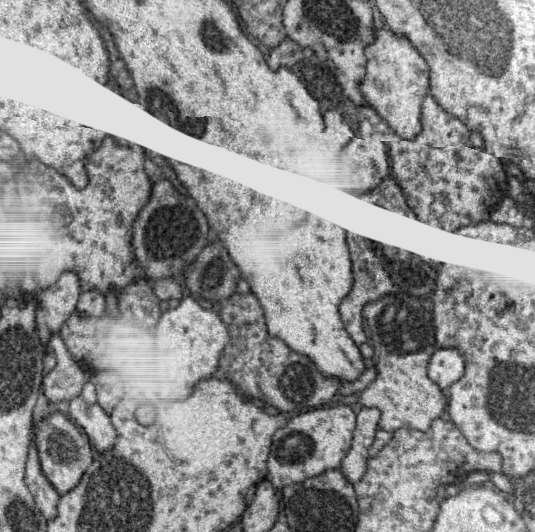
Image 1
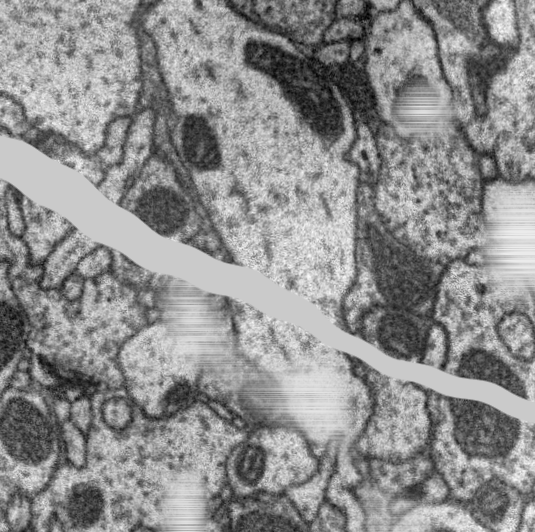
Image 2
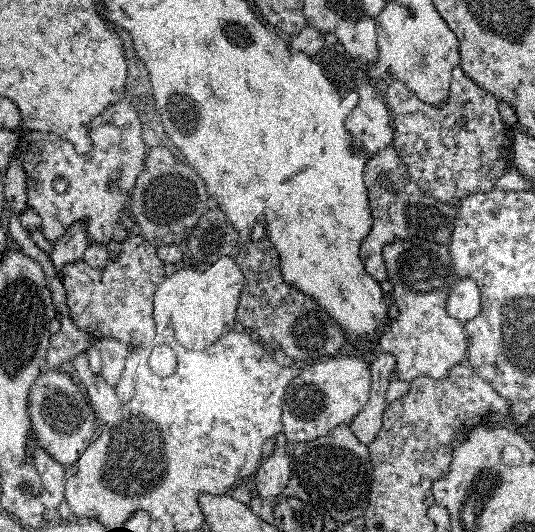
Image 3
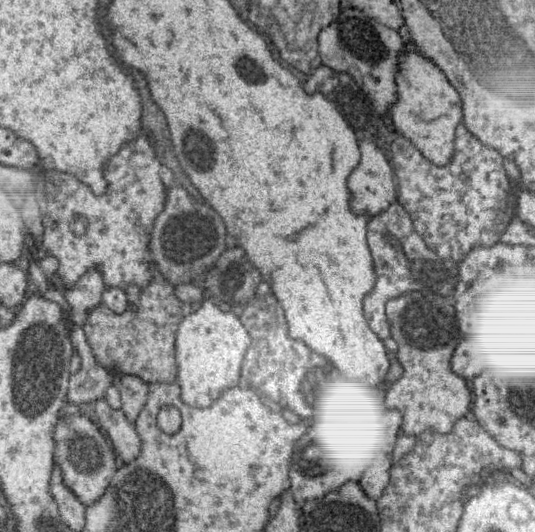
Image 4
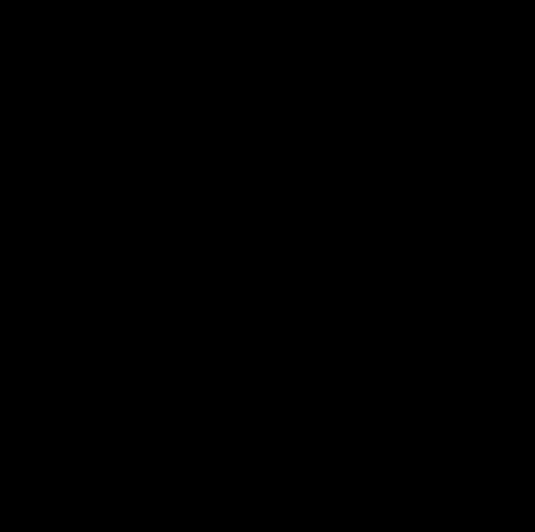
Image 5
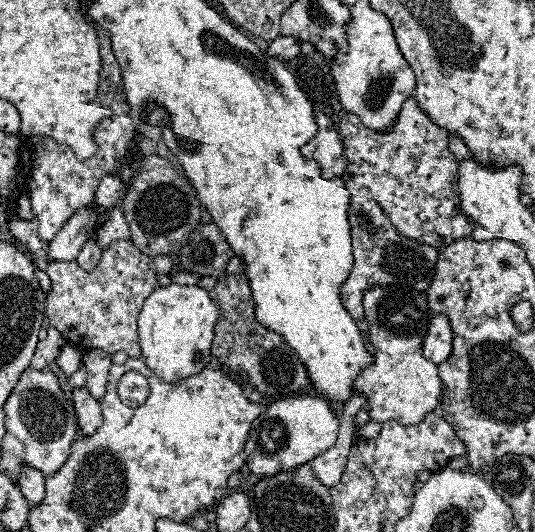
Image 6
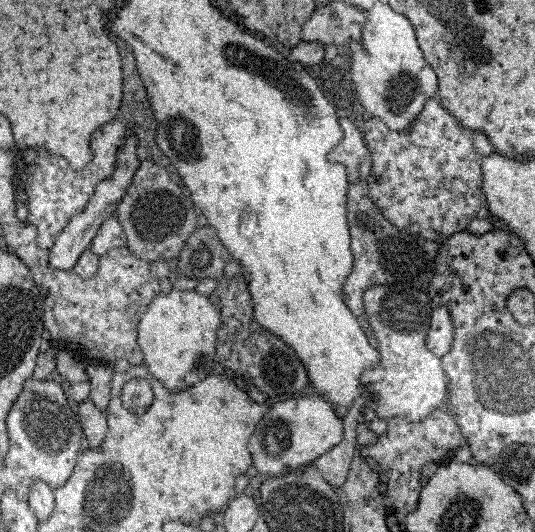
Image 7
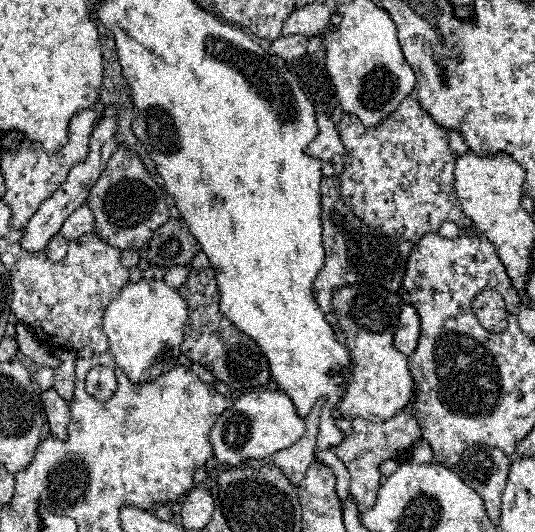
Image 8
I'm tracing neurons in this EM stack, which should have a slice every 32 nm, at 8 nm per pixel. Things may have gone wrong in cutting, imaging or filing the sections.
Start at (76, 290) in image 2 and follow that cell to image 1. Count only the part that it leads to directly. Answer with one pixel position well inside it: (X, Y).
(92, 302)

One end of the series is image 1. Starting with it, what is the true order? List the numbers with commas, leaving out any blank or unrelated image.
1, 4, 3, 6, 7, 8, 2

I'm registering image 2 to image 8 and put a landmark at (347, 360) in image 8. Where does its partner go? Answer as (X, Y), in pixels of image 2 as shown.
(365, 397)

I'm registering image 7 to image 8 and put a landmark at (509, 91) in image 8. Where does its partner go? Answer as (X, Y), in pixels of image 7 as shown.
(531, 86)

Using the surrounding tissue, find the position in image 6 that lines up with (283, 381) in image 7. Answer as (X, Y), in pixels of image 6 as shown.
(280, 380)

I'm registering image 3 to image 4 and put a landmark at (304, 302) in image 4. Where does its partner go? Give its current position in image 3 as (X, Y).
(299, 245)

